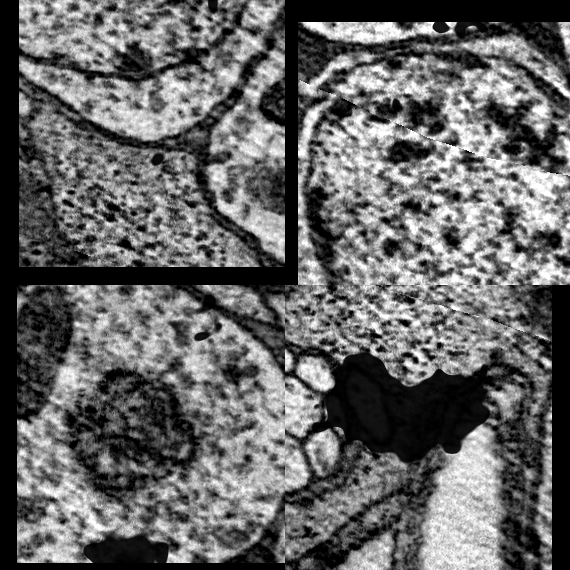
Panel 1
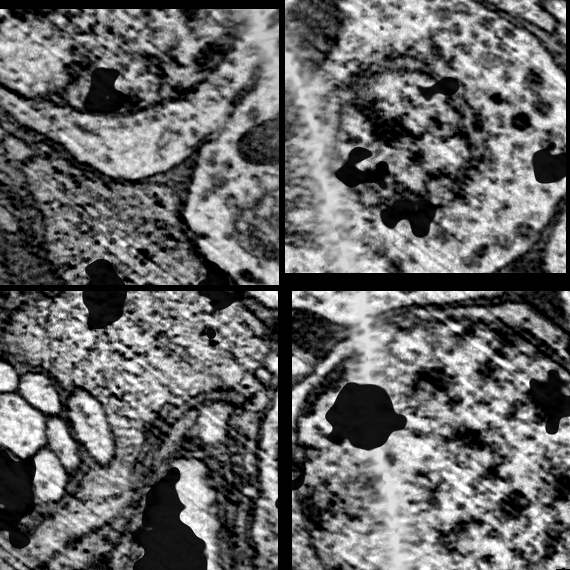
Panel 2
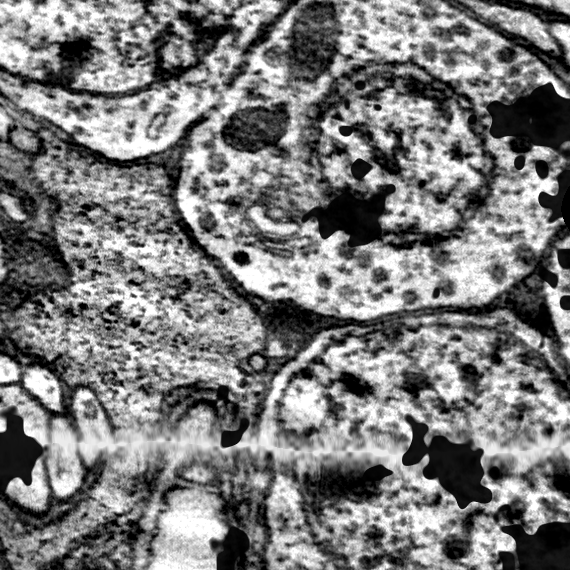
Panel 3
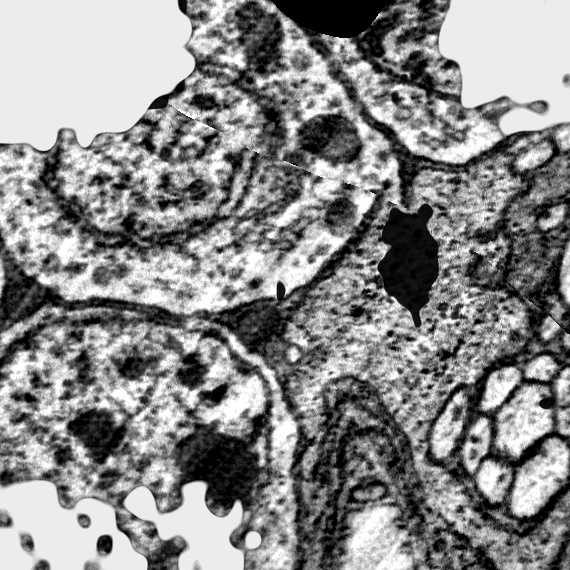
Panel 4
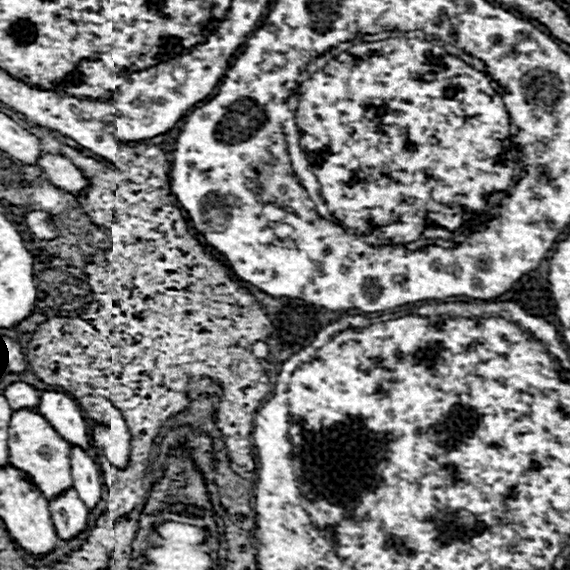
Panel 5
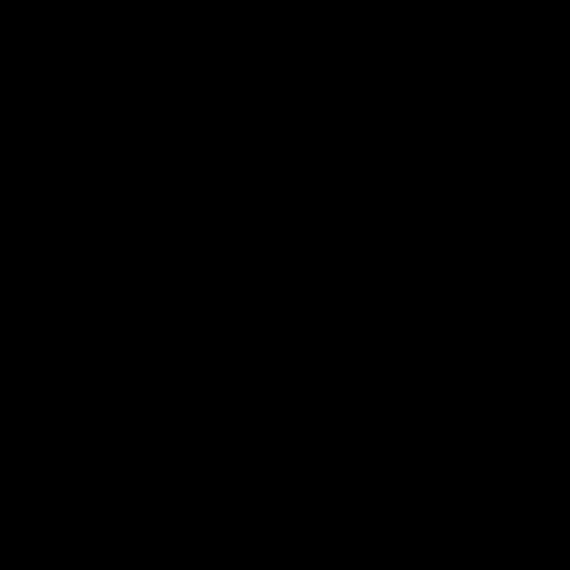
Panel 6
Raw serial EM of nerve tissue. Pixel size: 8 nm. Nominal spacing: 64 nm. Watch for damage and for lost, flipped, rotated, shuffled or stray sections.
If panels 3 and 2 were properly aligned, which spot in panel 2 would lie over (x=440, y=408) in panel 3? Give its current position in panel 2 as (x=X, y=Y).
(x=452, y=404)

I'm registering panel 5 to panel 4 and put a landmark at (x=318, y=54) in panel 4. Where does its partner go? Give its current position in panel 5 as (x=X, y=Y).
(x=264, y=33)

